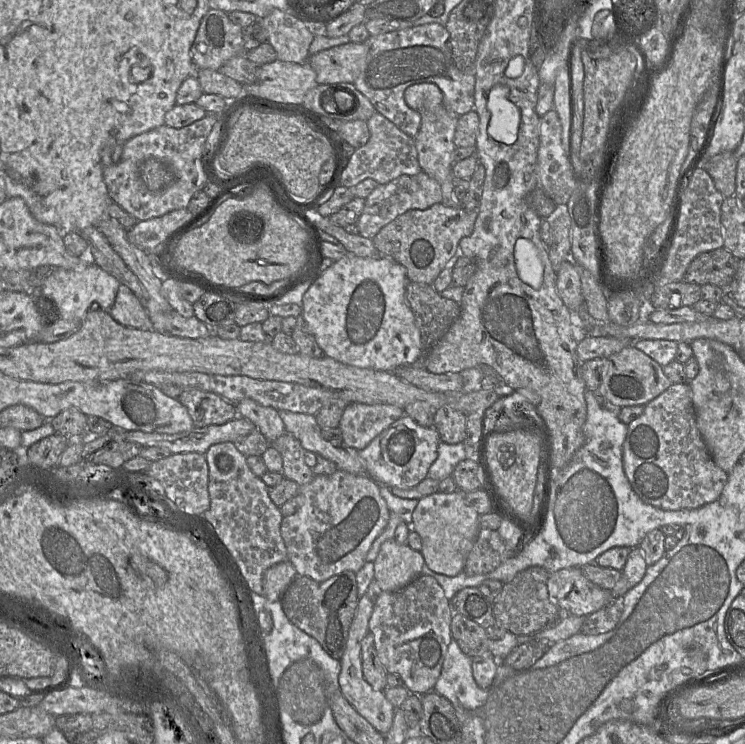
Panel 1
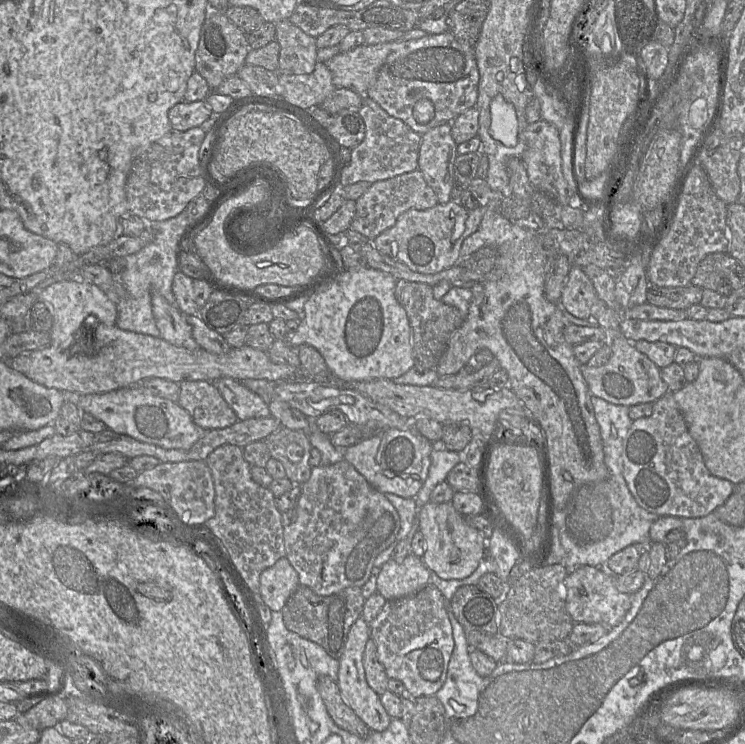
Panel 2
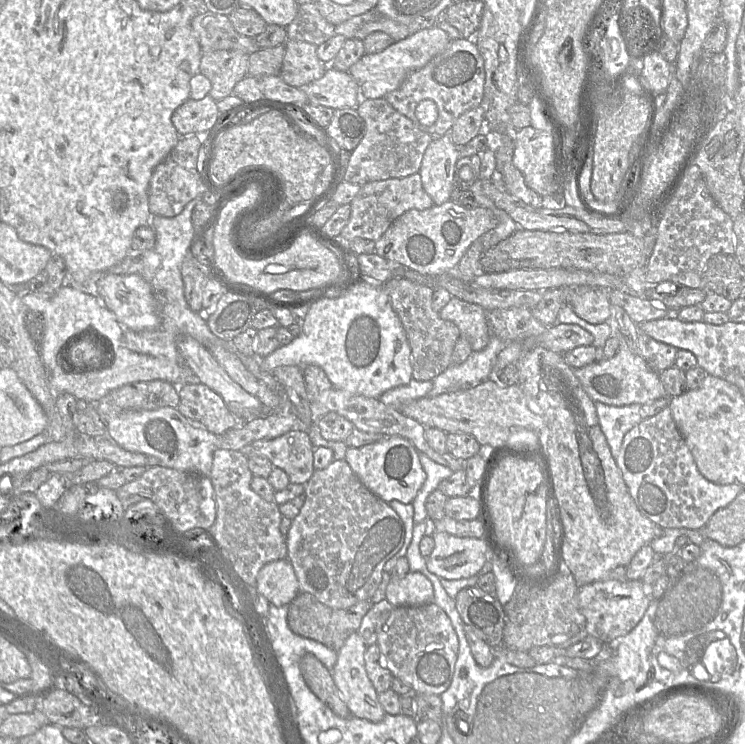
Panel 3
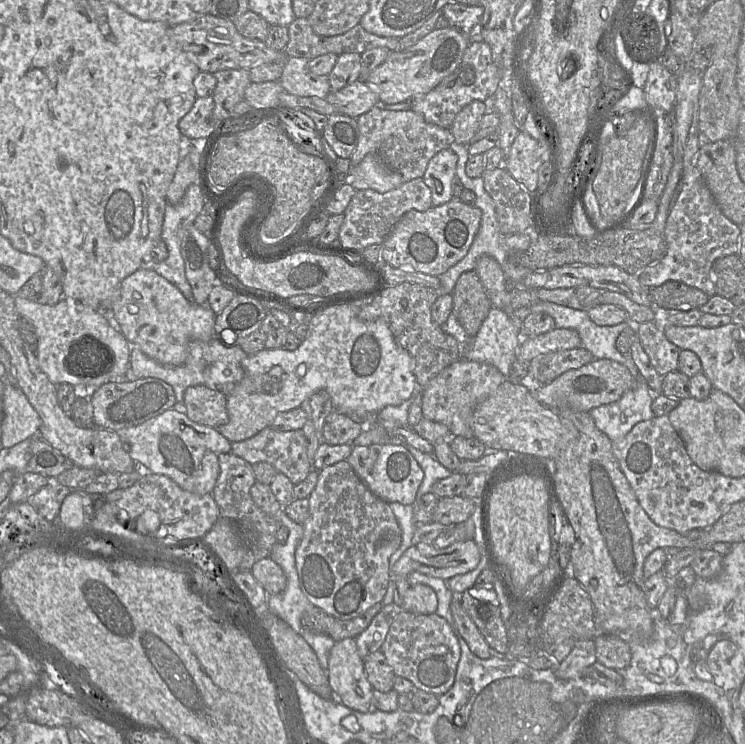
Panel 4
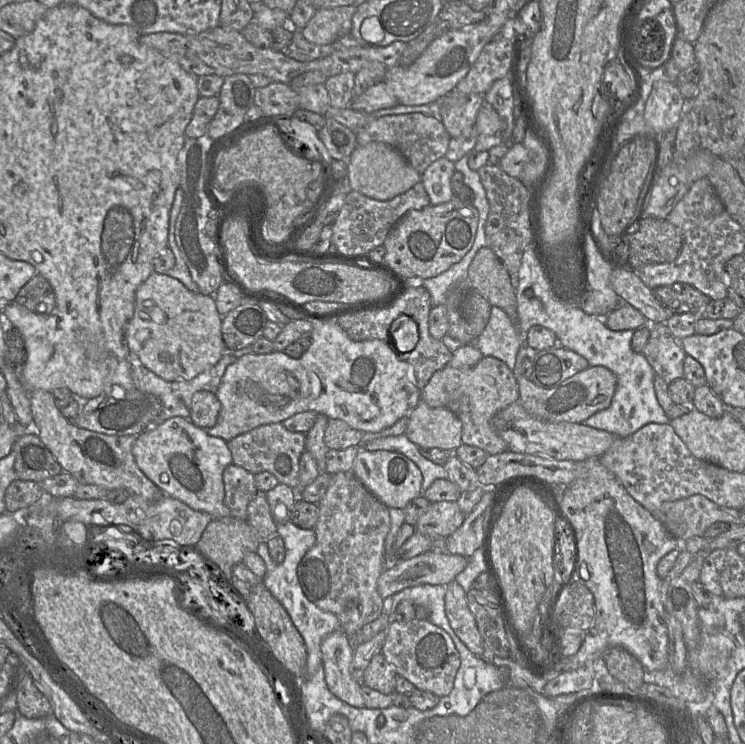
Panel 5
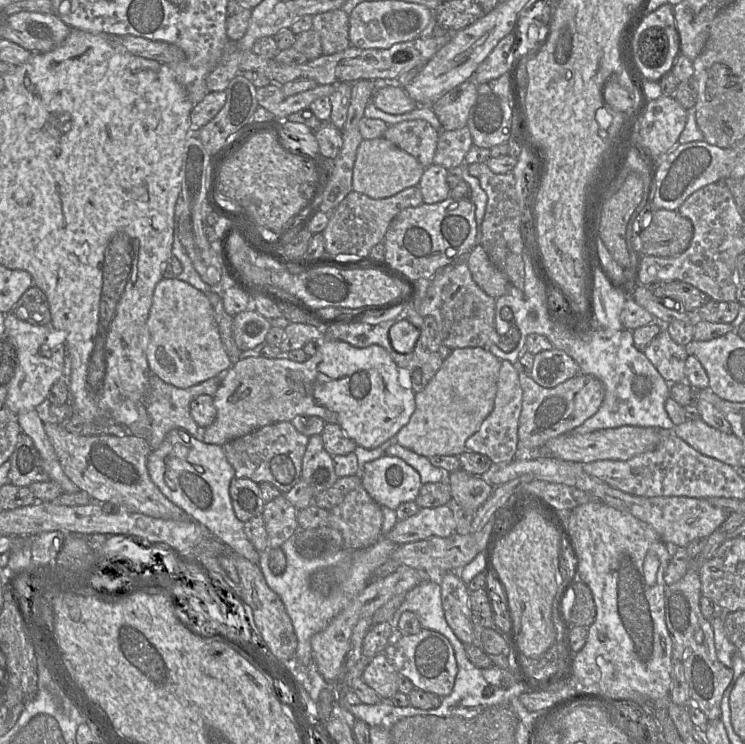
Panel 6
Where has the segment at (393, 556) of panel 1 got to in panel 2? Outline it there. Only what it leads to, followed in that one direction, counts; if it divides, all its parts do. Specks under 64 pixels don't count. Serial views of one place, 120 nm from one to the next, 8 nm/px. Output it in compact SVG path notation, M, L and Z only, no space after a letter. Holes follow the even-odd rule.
M412 553L402 562L391 558L383 564L377 577L377 591L386 600L392 600L412 595L429 583L429 570L422 557Z

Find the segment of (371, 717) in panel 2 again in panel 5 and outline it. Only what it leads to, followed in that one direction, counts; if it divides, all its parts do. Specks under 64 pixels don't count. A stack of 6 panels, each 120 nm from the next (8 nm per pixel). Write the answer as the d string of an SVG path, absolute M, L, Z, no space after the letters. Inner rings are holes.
M338 628L327 635L321 642L322 665L325 681L328 689L338 699L355 708L364 708L365 702L361 693L361 682L356 681L350 673L350 665L353 660L354 643Z

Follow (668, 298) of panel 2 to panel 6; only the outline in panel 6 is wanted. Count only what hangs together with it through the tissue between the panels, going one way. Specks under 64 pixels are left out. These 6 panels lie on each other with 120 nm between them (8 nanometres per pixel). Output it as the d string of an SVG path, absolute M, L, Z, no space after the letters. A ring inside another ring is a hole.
M680 280L658 281L646 287L658 298L671 298L680 302L689 314L695 314L712 300L706 293Z

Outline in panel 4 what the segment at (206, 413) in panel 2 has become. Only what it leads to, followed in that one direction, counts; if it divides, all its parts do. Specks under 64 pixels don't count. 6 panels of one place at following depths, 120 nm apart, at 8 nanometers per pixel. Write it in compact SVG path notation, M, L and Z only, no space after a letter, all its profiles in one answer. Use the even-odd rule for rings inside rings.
M205 385L190 386L184 393L185 414L198 424L218 428L227 424L227 396Z

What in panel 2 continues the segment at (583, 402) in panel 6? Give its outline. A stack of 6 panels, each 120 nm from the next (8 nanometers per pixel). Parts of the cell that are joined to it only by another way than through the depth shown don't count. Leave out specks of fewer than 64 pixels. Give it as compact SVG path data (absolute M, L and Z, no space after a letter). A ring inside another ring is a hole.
M598 299L591 308L591 316L599 326L607 329L612 354L602 366L582 365L582 374L592 395L617 405L634 406L641 403L654 403L669 391L660 375L661 368L646 355L639 352L631 341L620 331L621 318L603 300Z

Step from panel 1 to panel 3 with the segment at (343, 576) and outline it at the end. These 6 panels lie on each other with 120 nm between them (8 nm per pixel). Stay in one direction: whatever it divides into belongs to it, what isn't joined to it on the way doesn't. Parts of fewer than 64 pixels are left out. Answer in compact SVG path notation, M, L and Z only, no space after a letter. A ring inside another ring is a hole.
M300 591L288 604L287 623L295 634L320 642L338 652L346 639L359 629L363 617L373 604L371 600L364 600L346 609L334 609L321 603L314 595Z

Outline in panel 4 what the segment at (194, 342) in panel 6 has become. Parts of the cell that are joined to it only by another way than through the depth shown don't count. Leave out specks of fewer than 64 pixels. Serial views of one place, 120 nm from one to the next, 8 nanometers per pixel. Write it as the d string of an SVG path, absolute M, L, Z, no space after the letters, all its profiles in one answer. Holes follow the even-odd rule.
M140 268L127 276L120 284L119 296L112 305L112 319L126 339L138 346L147 356L164 365L181 365L188 355L191 341L209 341L215 337L216 314L206 304L189 302L182 292L152 269Z

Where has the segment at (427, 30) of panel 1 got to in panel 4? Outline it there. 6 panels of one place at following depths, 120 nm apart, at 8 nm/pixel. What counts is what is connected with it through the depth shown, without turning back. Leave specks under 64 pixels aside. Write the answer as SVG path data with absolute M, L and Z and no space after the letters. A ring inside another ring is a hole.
M485 41L471 42L458 68L427 94L411 99L411 110L422 115L426 122L450 129L456 115L465 106L474 100L484 102L490 98L501 79L502 70L493 61L490 46Z

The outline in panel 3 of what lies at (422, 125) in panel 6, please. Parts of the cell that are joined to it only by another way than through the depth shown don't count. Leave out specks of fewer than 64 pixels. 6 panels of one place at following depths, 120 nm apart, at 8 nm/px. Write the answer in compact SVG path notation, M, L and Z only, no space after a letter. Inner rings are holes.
M385 98L362 99L356 109L365 123L365 134L351 152L344 181L364 185L419 172L424 152L434 137L415 127L409 118L395 110Z

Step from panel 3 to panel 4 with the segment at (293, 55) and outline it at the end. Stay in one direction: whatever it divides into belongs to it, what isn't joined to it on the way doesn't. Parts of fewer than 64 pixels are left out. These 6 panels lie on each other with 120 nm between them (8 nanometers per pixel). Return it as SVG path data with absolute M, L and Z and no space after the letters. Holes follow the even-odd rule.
M288 57L279 83L285 91L293 95L326 99L331 92L329 77L311 73L308 61L302 57Z

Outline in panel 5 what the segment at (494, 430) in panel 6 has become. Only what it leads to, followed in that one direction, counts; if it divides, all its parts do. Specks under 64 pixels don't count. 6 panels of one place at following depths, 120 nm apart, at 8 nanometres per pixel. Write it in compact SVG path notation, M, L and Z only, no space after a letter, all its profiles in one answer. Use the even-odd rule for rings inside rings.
M483 357L470 368L452 368L447 364L432 375L420 396L430 407L446 408L461 420L463 444L481 448L488 455L508 450L505 441L492 428L493 416L519 400L515 375L503 361Z

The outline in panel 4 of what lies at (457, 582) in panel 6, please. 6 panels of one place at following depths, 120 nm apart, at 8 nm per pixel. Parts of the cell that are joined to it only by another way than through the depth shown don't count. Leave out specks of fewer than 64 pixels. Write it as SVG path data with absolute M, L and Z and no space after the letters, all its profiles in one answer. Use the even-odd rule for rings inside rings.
M454 594L450 609L457 629L471 652L482 659L493 657L491 653L493 649L487 644L479 629L463 608L460 595Z

